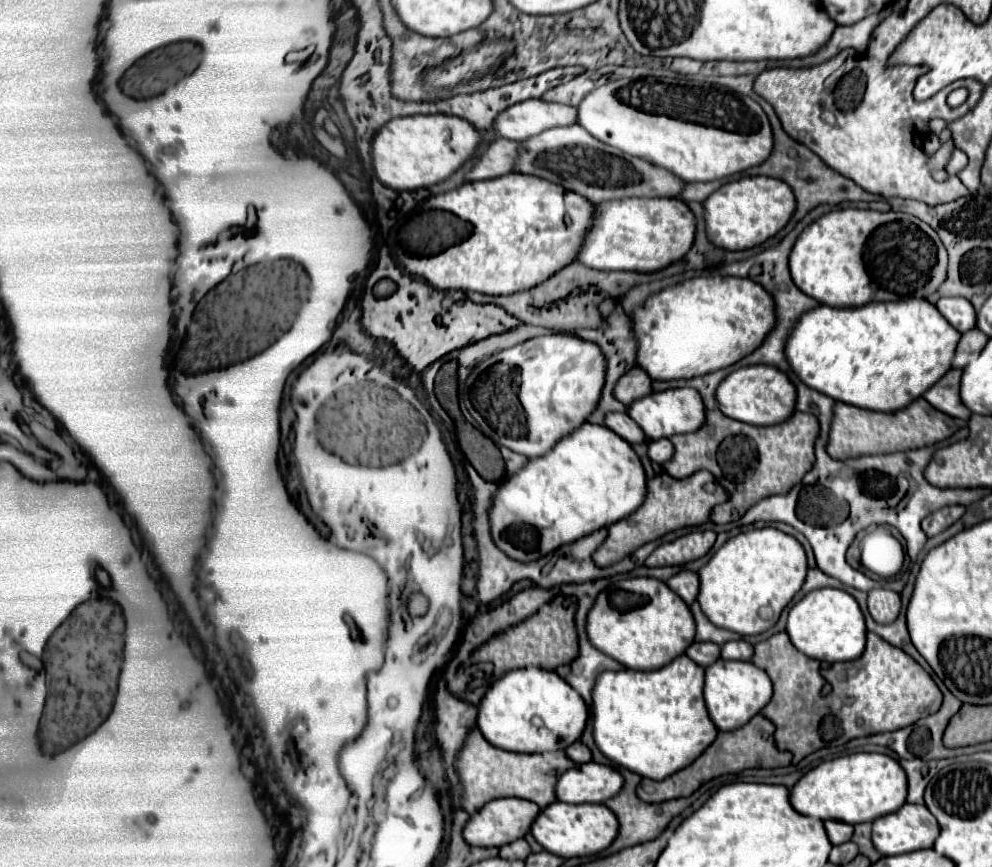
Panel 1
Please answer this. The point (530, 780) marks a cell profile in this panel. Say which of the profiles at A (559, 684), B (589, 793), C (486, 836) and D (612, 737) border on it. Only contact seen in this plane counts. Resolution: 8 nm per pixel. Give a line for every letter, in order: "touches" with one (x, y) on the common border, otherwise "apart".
A: touches (515, 751)
B: touches (557, 780)
C: touches (510, 797)
D: apart

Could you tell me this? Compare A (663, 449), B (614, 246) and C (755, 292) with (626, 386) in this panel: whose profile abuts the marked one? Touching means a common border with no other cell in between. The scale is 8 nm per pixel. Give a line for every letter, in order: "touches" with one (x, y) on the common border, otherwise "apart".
A: apart
B: apart
C: touches (645, 371)

